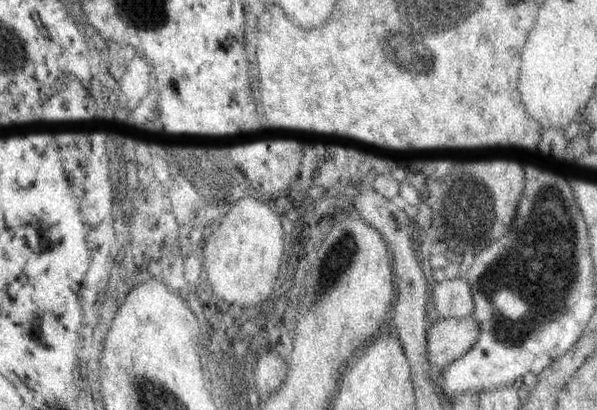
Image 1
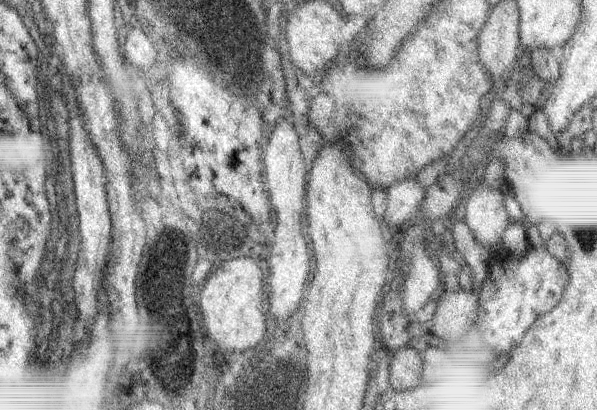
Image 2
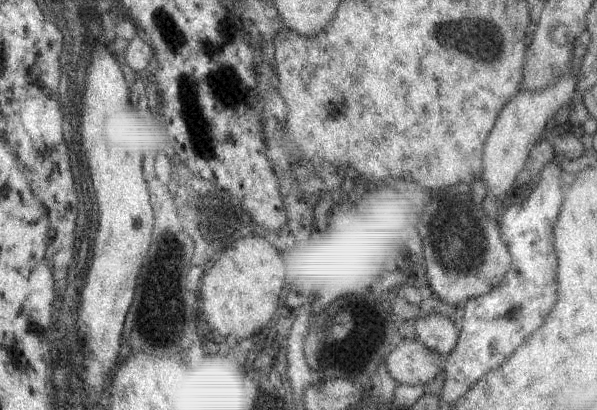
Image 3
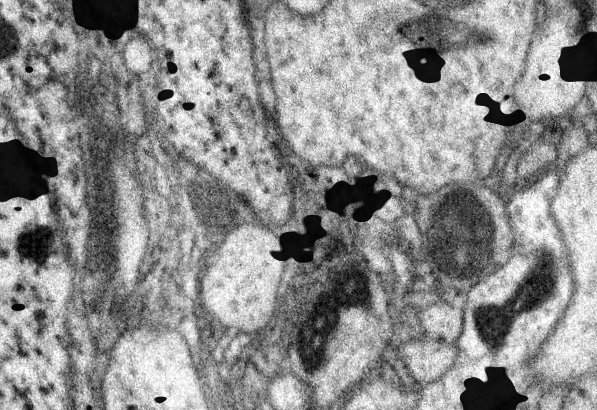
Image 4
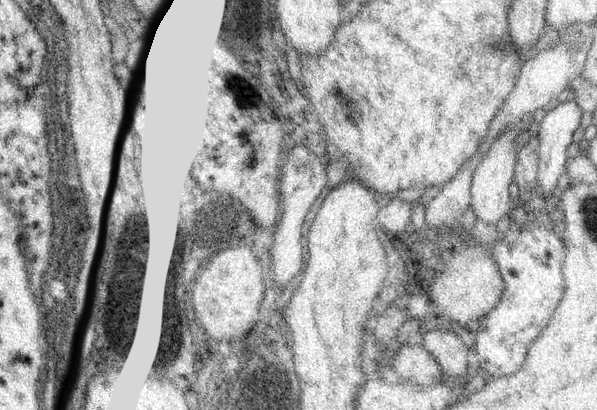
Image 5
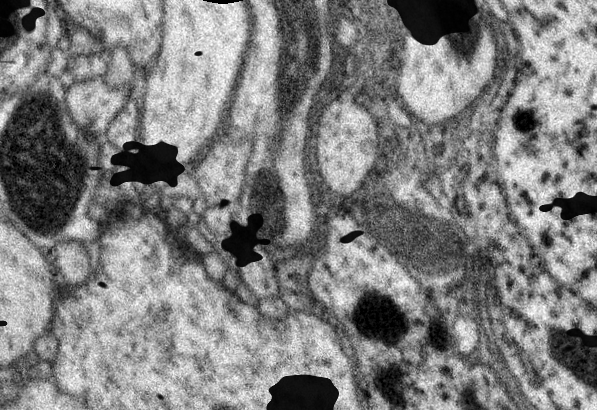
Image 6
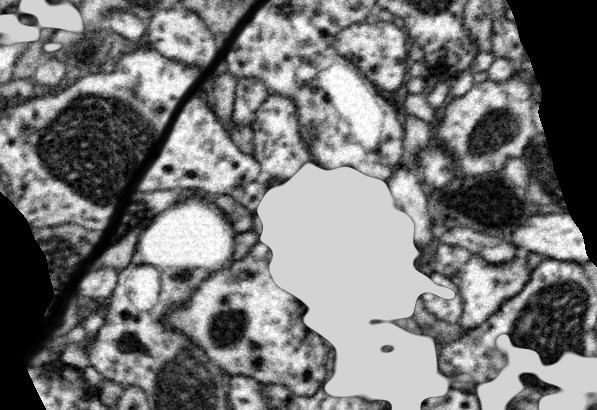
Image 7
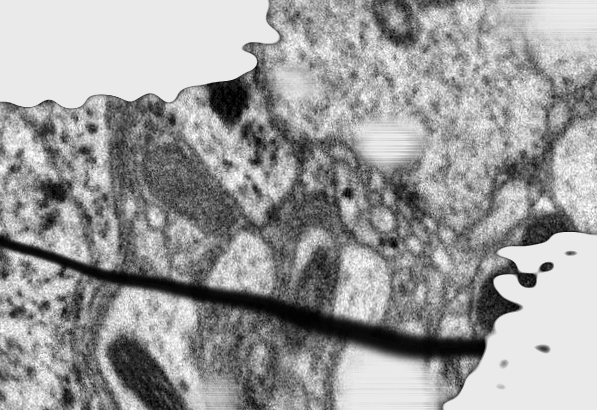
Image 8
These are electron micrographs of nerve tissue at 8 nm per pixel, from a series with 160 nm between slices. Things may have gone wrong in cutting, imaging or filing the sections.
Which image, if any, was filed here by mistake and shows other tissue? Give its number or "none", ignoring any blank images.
7

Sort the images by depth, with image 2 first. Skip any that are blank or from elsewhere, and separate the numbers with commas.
2, 5, 3, 4, 1, 8, 6

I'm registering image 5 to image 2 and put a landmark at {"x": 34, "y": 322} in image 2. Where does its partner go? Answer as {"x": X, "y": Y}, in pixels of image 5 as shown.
{"x": 31, "y": 323}

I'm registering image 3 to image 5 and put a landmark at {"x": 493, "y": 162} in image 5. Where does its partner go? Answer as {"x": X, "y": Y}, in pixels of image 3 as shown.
{"x": 492, "y": 163}

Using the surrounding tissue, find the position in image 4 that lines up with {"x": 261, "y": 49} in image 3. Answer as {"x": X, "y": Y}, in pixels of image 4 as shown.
{"x": 261, "y": 49}

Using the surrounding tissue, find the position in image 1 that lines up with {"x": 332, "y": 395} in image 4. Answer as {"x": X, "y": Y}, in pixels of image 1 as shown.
{"x": 333, "y": 384}

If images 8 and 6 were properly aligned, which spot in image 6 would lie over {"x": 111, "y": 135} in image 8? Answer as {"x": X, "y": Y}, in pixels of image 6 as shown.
{"x": 491, "y": 273}

